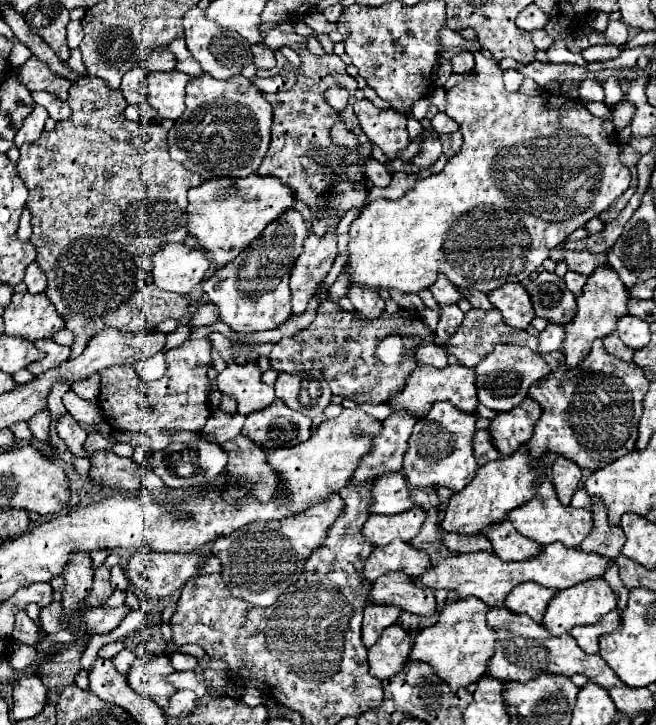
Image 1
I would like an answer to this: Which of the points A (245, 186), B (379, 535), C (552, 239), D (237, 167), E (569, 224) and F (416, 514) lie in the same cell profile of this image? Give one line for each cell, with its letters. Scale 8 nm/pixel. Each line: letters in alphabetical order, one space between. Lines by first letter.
A
B F
C E
D

